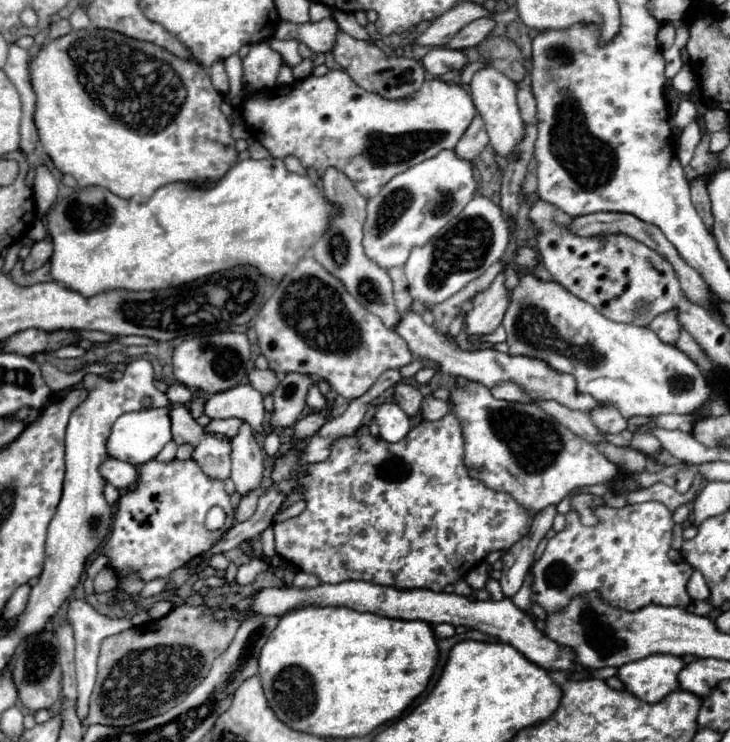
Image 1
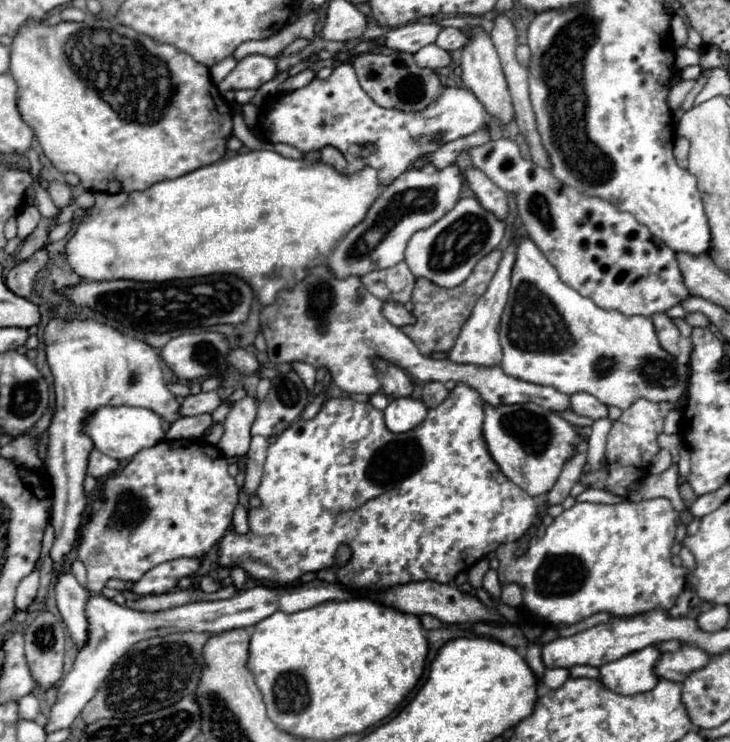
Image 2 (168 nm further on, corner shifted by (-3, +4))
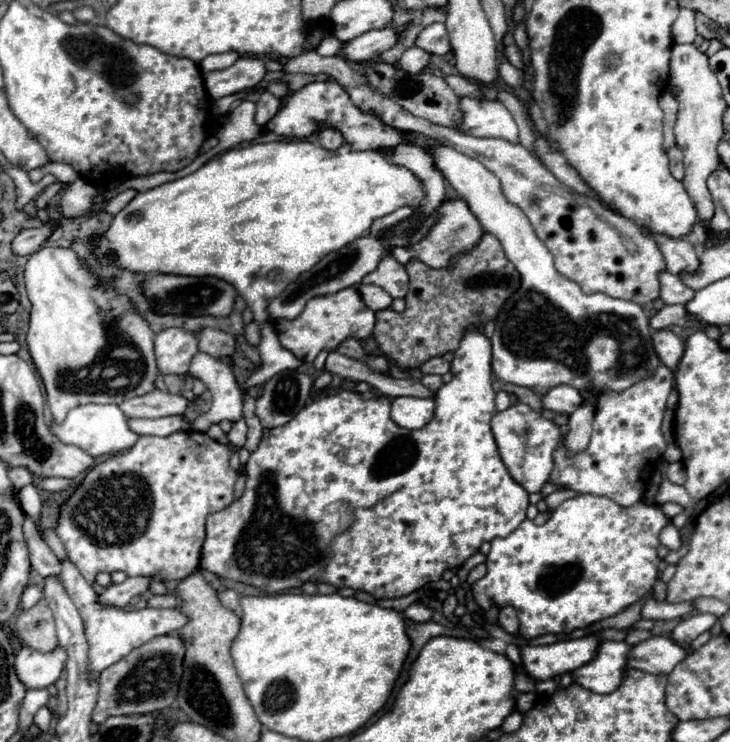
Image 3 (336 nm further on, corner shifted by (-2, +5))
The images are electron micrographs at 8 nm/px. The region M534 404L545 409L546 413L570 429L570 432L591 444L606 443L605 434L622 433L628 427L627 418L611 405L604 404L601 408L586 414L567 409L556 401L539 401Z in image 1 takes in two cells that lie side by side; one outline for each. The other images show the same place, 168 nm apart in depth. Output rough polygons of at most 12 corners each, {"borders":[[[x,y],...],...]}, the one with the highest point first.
{"borders":[[[556,401],[534,404],[591,444],[607,442],[589,414]],[[603,405],[589,414],[604,434],[625,432],[627,418],[611,405]]]}

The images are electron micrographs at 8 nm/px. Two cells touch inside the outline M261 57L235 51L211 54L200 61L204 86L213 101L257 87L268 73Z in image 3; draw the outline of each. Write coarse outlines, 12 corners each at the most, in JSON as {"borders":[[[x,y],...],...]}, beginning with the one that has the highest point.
{"borders":[[[235,51],[211,54],[200,61],[203,73],[232,66],[241,54]],[[261,57],[203,73],[213,101],[257,87],[268,73]]]}

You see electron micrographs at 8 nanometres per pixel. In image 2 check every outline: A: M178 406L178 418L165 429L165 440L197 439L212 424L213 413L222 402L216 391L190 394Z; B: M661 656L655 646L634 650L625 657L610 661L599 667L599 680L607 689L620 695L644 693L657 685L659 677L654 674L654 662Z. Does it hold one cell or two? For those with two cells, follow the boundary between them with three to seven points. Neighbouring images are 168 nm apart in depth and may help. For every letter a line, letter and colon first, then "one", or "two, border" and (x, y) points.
A: two, border (209, 414), (204, 412), (196, 415), (178, 416)
B: one

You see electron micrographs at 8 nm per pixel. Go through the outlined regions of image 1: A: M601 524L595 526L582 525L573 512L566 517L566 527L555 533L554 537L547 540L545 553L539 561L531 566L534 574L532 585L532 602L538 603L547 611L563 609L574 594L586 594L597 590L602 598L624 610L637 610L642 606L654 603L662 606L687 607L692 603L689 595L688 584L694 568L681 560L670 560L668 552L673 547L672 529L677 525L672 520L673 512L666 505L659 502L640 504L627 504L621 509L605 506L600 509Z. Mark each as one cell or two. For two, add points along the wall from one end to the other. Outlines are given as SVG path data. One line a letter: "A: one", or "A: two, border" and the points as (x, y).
A: one

